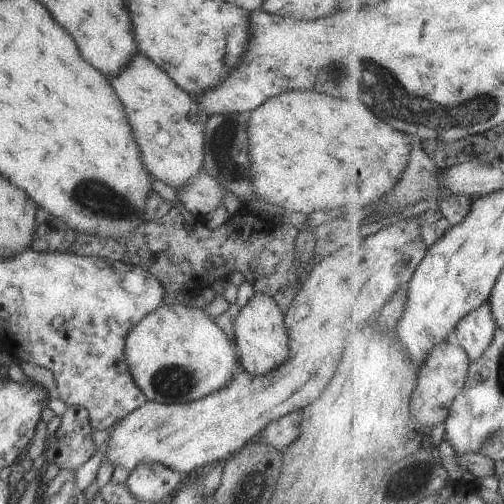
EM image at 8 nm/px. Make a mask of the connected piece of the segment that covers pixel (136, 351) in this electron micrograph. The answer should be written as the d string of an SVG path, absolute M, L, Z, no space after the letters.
M162 304L154 312L141 318L126 336L126 360L134 382L144 392L147 401L157 404L188 404L212 392L218 392L224 386L230 386L237 372L238 361L240 362L236 344L232 345L214 317L192 304Z

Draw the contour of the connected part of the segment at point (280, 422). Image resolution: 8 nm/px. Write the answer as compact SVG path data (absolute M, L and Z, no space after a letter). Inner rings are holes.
M296 410L270 422L258 435L262 443L283 452L301 433L302 411Z

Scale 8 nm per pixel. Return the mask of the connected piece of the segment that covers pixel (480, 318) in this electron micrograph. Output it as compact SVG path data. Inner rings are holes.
M486 301L461 320L456 332L459 334L462 348L466 349L473 362L493 346L498 327L492 301Z

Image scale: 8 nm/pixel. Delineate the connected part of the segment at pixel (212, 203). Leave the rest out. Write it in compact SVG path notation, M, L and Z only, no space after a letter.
M202 171L194 180L190 180L190 184L184 184L184 188L180 188L176 194L178 201L191 214L207 215L224 204L224 191L224 186L218 180Z

